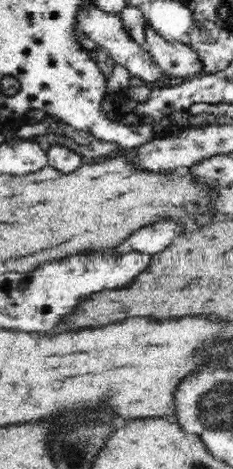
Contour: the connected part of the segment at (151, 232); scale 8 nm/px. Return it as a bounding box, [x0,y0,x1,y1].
[114,223,185,256]

